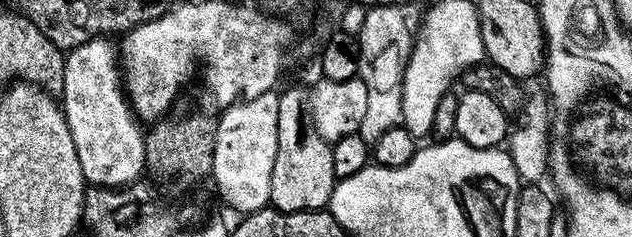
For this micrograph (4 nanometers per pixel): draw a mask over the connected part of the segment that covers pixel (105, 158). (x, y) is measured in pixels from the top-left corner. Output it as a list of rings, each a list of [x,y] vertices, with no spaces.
[[[93,38],[80,48],[66,54],[64,80],[60,91],[60,105],[68,120],[72,140],[75,141],[76,154],[89,185],[121,189],[136,182],[145,169],[144,130],[133,111],[127,95],[123,92],[124,80],[121,76],[120,54],[111,39]]]

